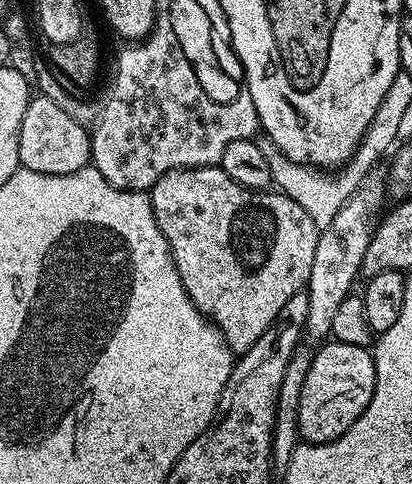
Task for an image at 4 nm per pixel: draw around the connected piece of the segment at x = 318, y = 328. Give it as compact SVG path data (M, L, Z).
M372 173L362 184L355 189L355 193L346 201L339 213L336 213L334 221L331 225L327 225L319 231L317 236L317 244L315 245L315 261L311 261L311 273L307 290L309 292L309 316L305 322L305 330L303 332L304 342L312 345L320 345L330 338L333 334L331 329L331 321L335 321L335 309L339 309L339 305L354 290L353 282L357 279L357 274L362 274L365 265L365 254L369 248L369 238L375 230L375 218L373 214L377 211L377 202L381 199L381 187L383 191L383 179L377 173Z

